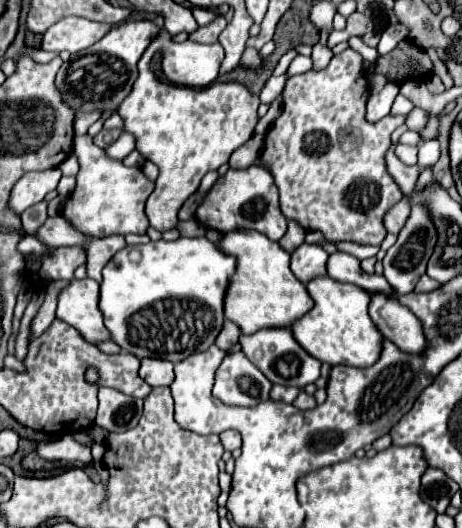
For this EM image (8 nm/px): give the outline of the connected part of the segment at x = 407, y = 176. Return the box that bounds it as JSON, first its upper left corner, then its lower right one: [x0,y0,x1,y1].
[385,143,419,193]

